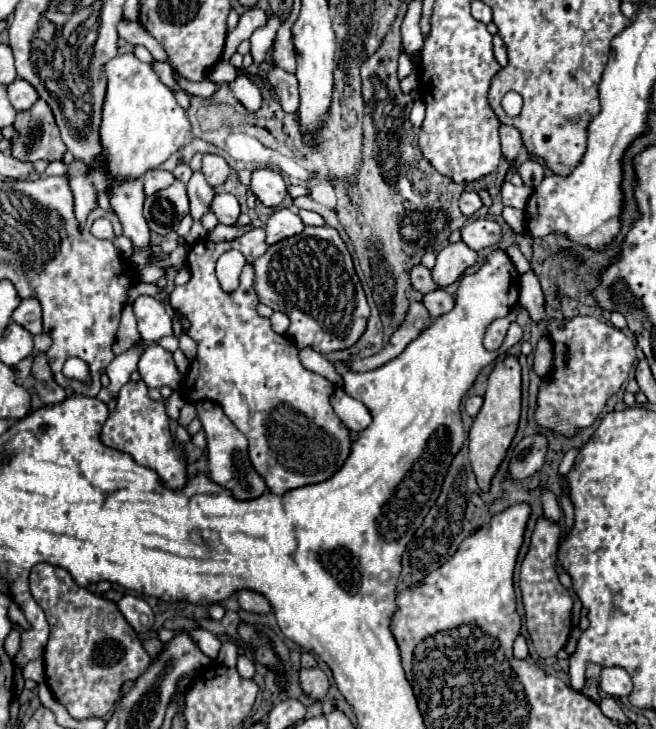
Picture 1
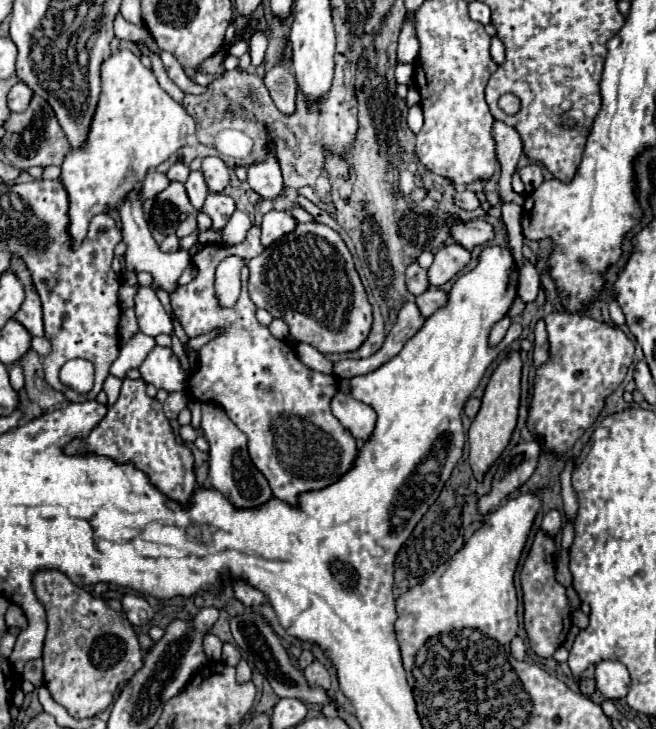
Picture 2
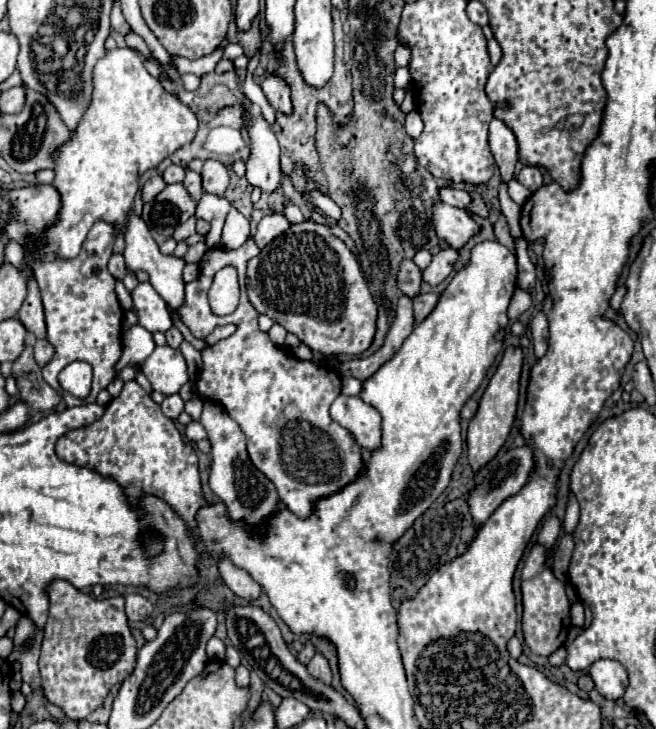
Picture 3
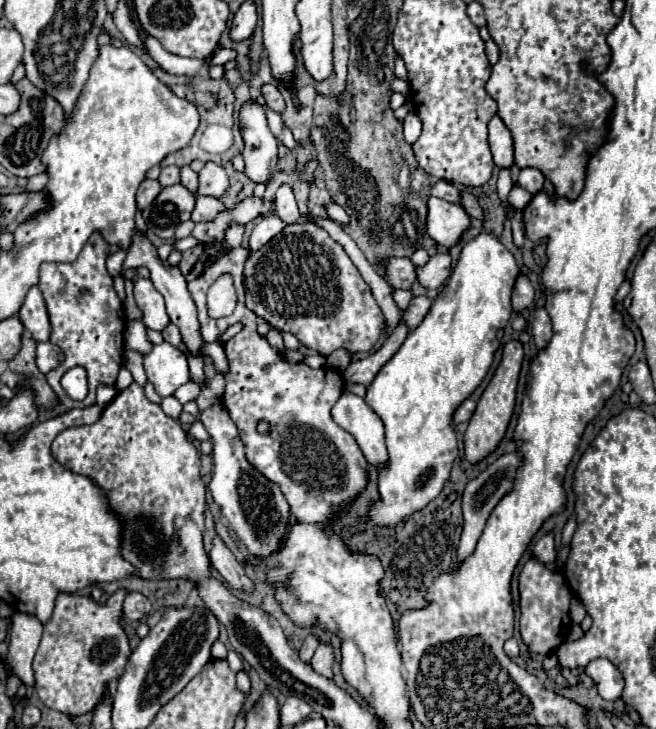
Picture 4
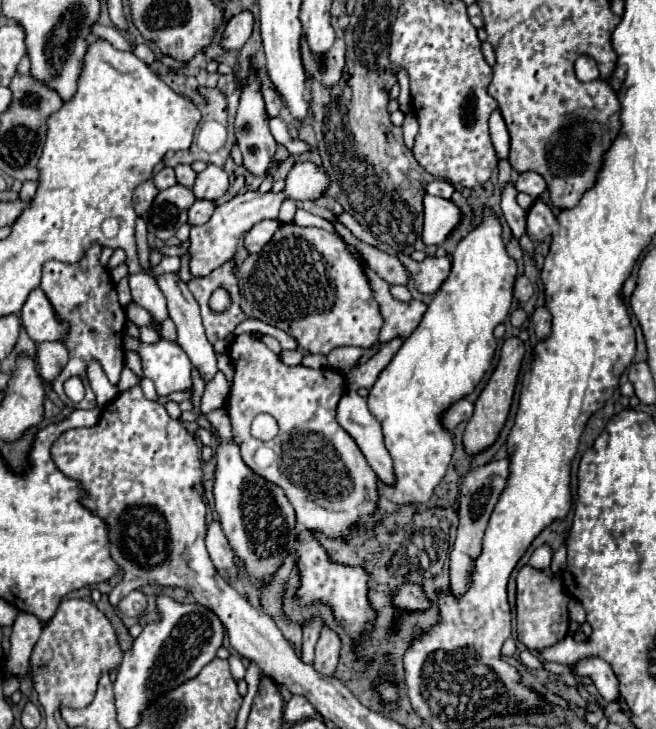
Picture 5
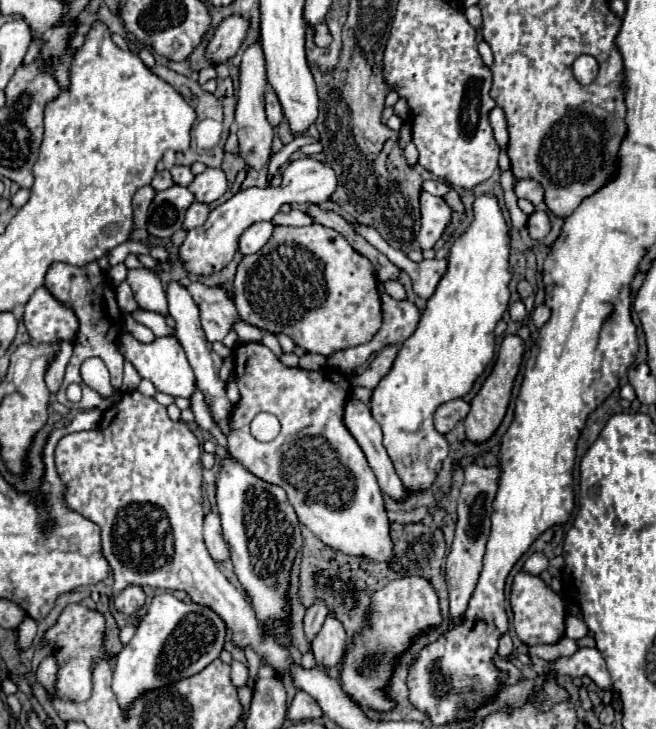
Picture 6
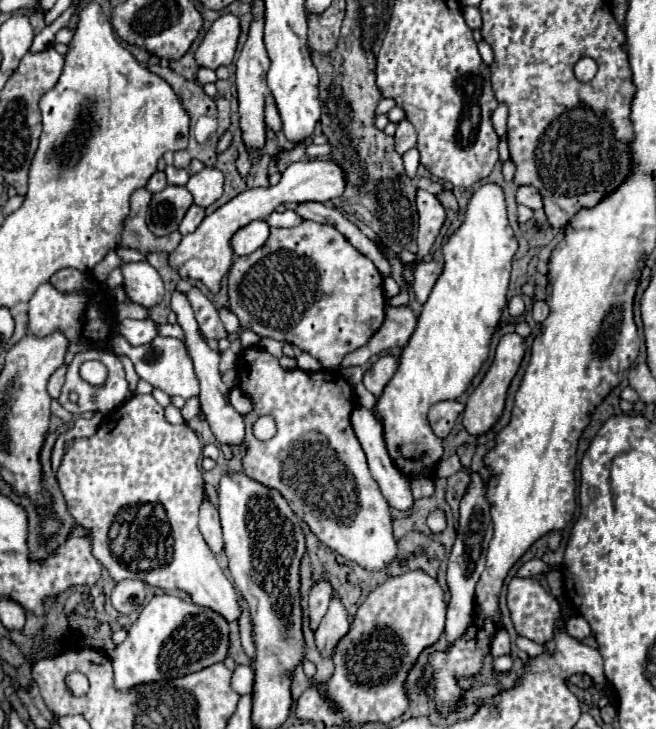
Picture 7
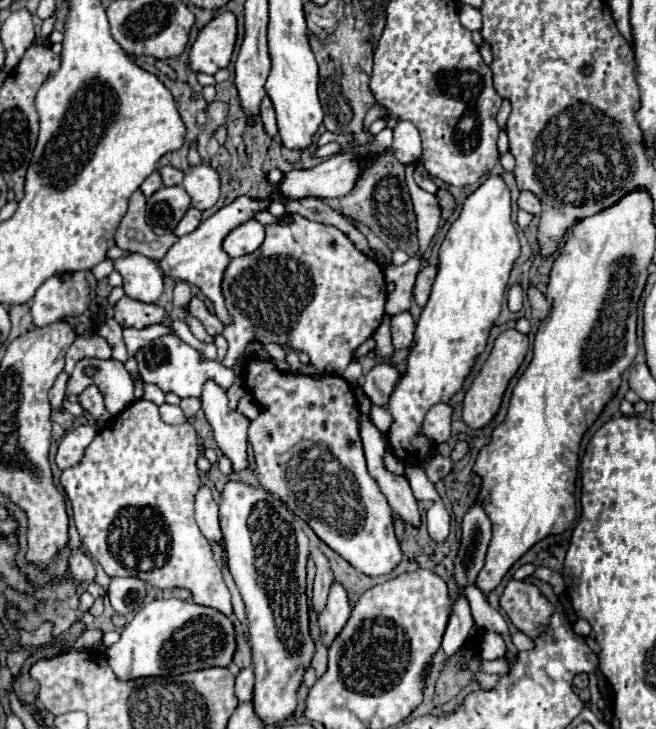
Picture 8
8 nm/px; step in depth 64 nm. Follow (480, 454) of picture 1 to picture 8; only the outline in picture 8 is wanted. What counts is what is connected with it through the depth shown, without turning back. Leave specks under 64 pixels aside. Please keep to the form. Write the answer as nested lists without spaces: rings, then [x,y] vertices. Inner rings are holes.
[[[506,330],[496,338],[494,348],[490,352],[490,358],[484,362],[478,378],[472,382],[470,390],[466,392],[464,406],[462,406],[462,420],[466,422],[466,426],[470,426],[472,430],[478,430],[478,428],[484,428],[486,424],[492,422],[492,418],[500,410],[502,396],[504,396],[504,390],[506,390],[510,378],[518,372],[520,364],[524,362],[526,348],[528,348],[528,338],[516,330]]]

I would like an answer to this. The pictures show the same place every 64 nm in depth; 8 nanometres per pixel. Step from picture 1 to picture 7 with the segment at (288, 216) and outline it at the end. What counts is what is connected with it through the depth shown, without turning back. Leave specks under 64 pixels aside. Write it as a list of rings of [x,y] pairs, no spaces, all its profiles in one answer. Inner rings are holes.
[[[256,220],[248,226],[244,226],[242,230],[238,230],[232,238],[232,250],[238,256],[246,256],[256,252],[260,246],[264,246],[264,242],[270,236],[270,226],[264,220]]]

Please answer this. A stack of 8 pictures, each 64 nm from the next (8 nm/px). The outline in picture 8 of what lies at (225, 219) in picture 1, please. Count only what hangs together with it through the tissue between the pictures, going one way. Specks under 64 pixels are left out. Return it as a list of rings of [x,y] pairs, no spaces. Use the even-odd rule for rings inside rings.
[[[190,208],[190,210],[184,214],[184,218],[180,220],[180,224],[176,226],[174,234],[176,234],[176,236],[186,236],[186,234],[194,232],[194,230],[198,228],[198,224],[200,224],[200,218],[202,218],[202,212],[196,210],[196,208]]]

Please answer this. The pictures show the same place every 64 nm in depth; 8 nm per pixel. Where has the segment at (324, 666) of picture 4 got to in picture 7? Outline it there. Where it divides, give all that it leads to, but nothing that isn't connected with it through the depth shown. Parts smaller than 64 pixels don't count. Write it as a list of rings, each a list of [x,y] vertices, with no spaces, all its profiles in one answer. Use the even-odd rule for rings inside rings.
[[[332,598],[330,608],[326,612],[326,616],[322,618],[314,640],[316,640],[316,648],[320,652],[322,658],[332,658],[338,642],[348,634],[350,630],[350,620],[348,614],[344,610],[344,606],[340,604],[338,598]]]

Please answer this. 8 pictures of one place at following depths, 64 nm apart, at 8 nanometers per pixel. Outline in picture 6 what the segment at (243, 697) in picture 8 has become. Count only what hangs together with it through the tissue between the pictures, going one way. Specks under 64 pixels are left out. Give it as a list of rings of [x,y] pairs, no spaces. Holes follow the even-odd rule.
[[[234,660],[232,662],[232,684],[234,686],[244,686],[246,678],[248,678],[248,668],[242,662]]]

